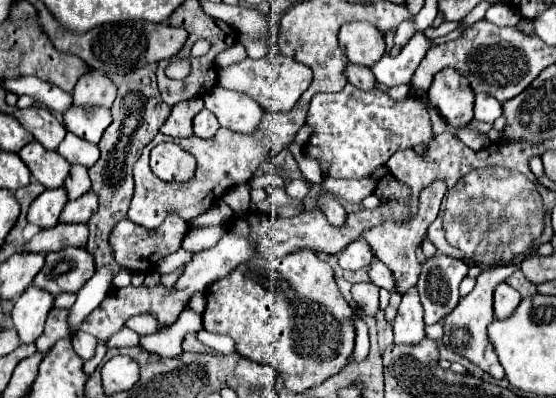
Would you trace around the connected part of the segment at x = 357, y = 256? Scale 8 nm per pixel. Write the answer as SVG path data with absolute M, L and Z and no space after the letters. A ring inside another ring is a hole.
M356 239L350 247L342 249L338 253L338 263L342 269L350 269L350 271L358 271L362 267L368 267L374 259L374 253L370 249L370 245L366 245L364 239Z

